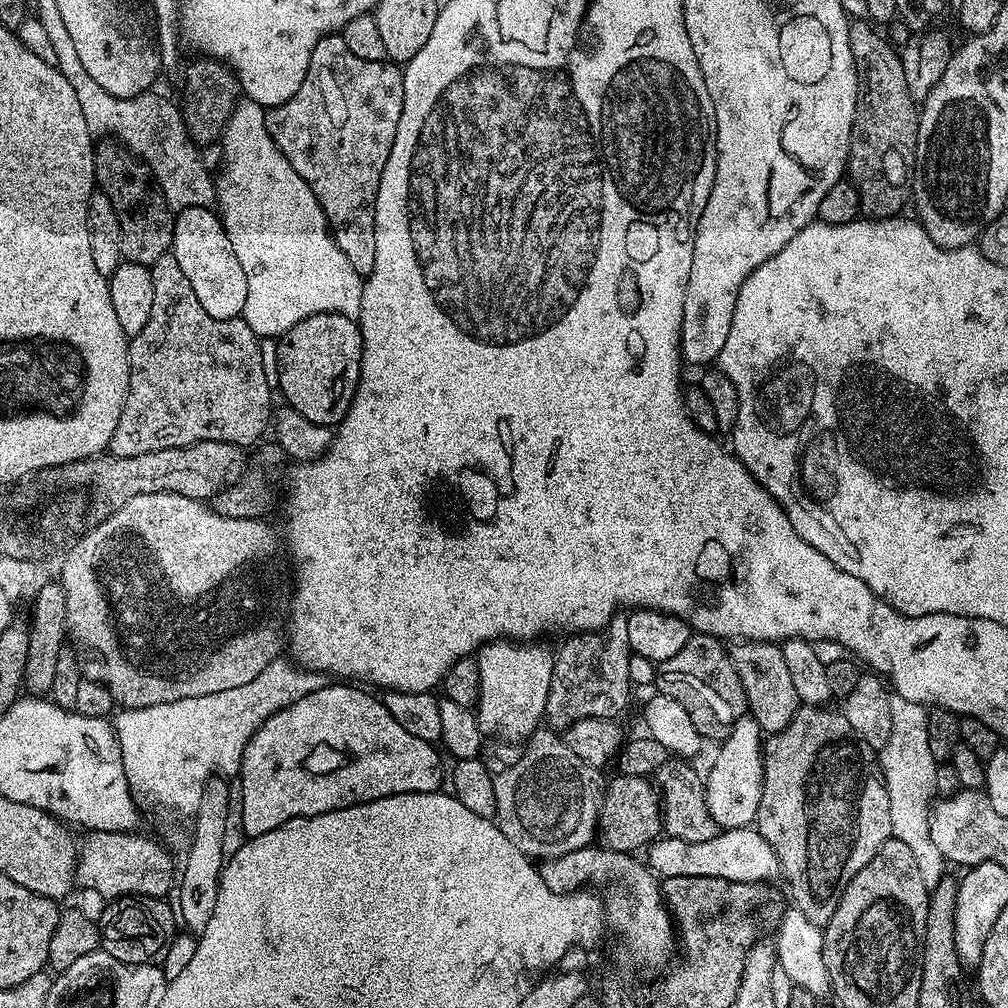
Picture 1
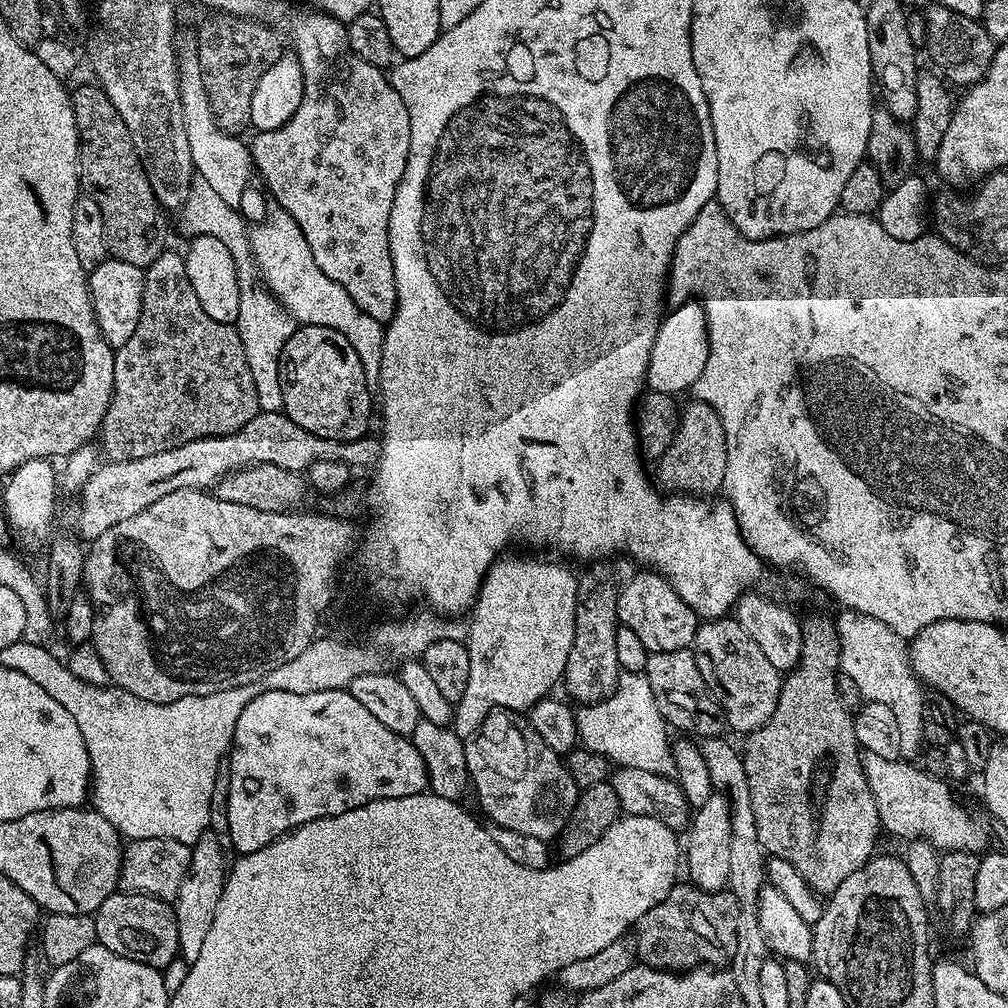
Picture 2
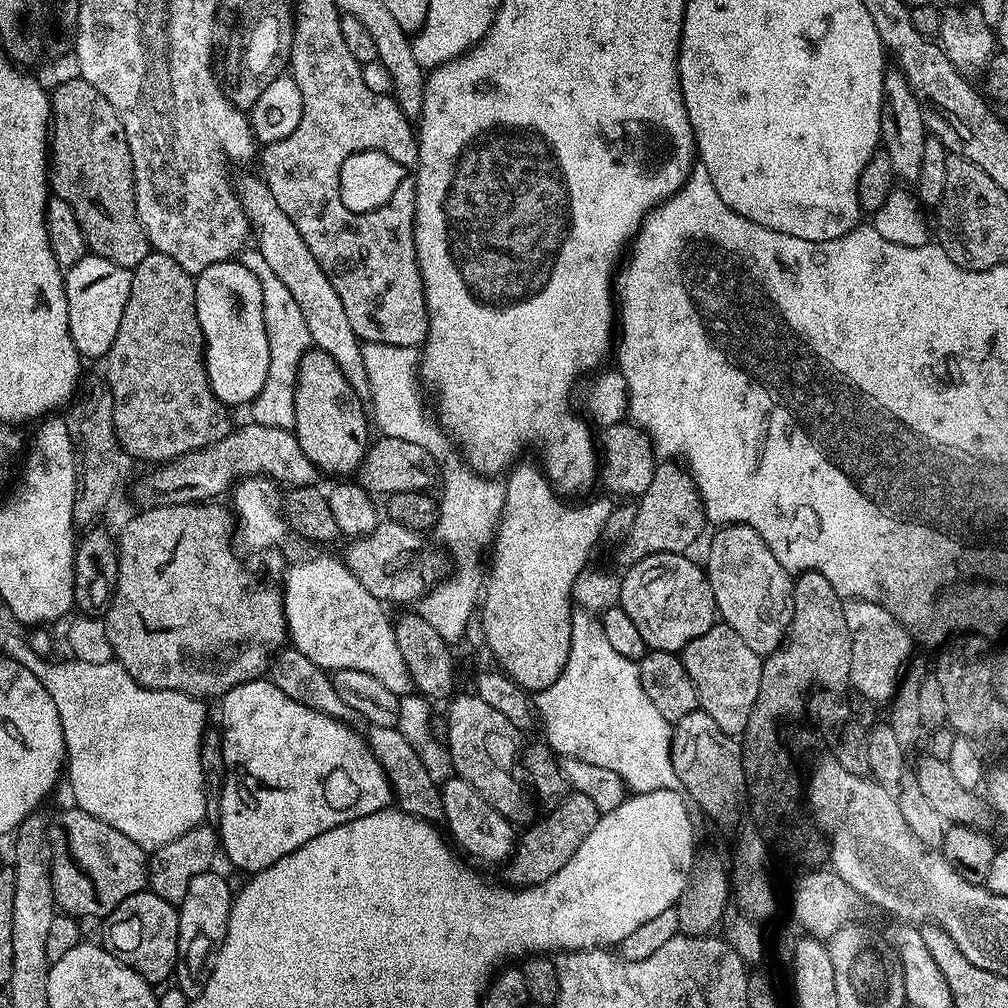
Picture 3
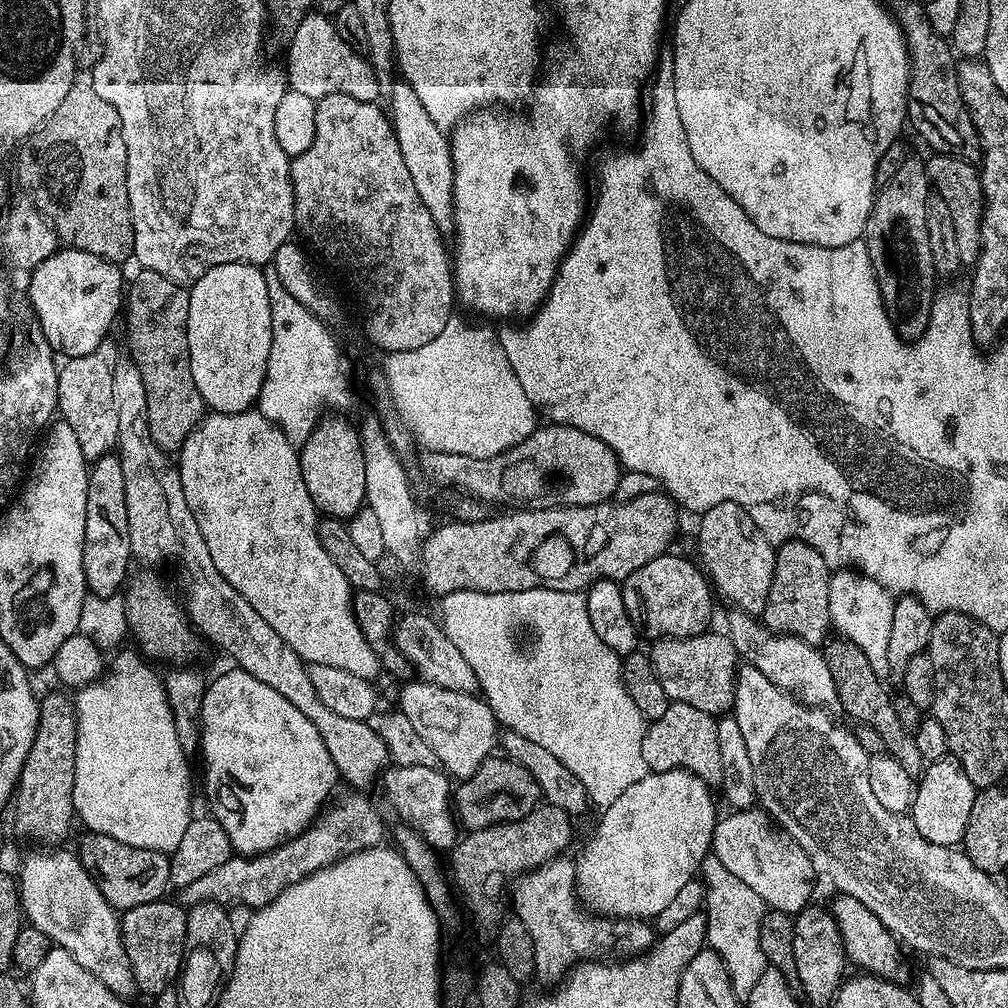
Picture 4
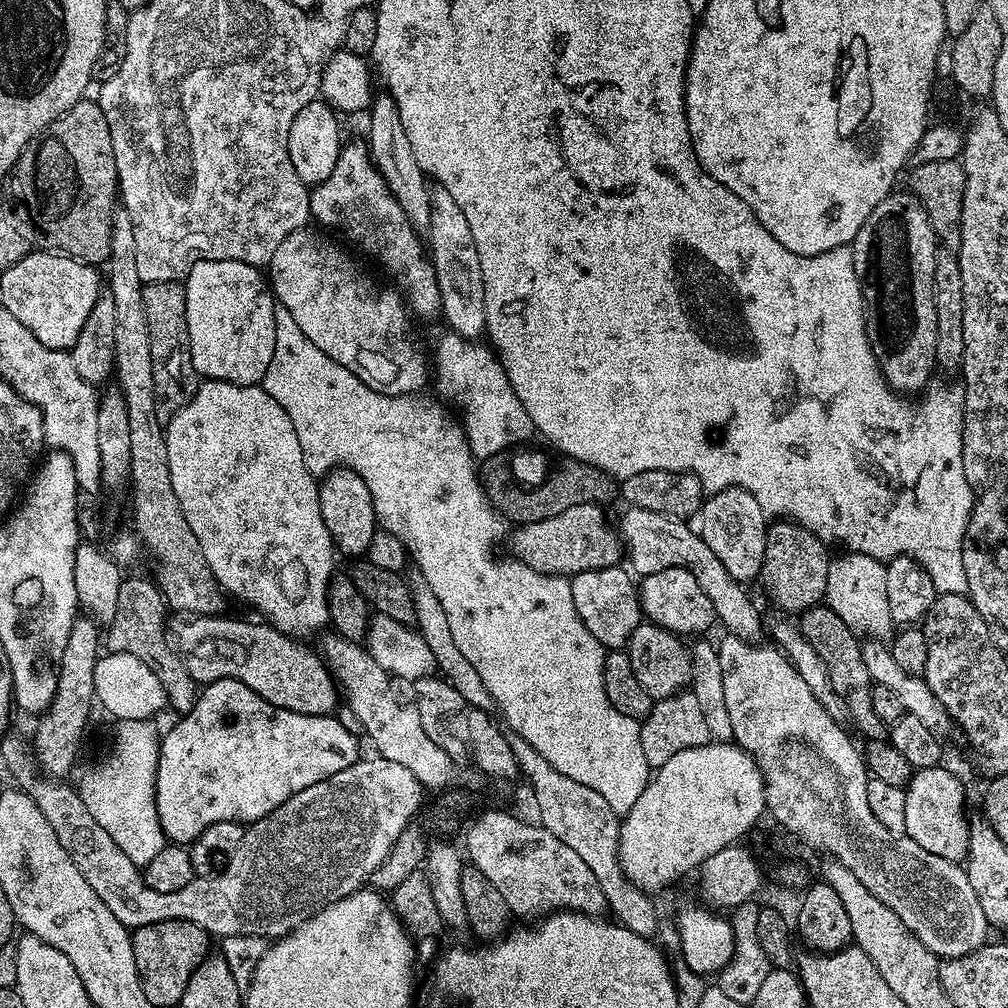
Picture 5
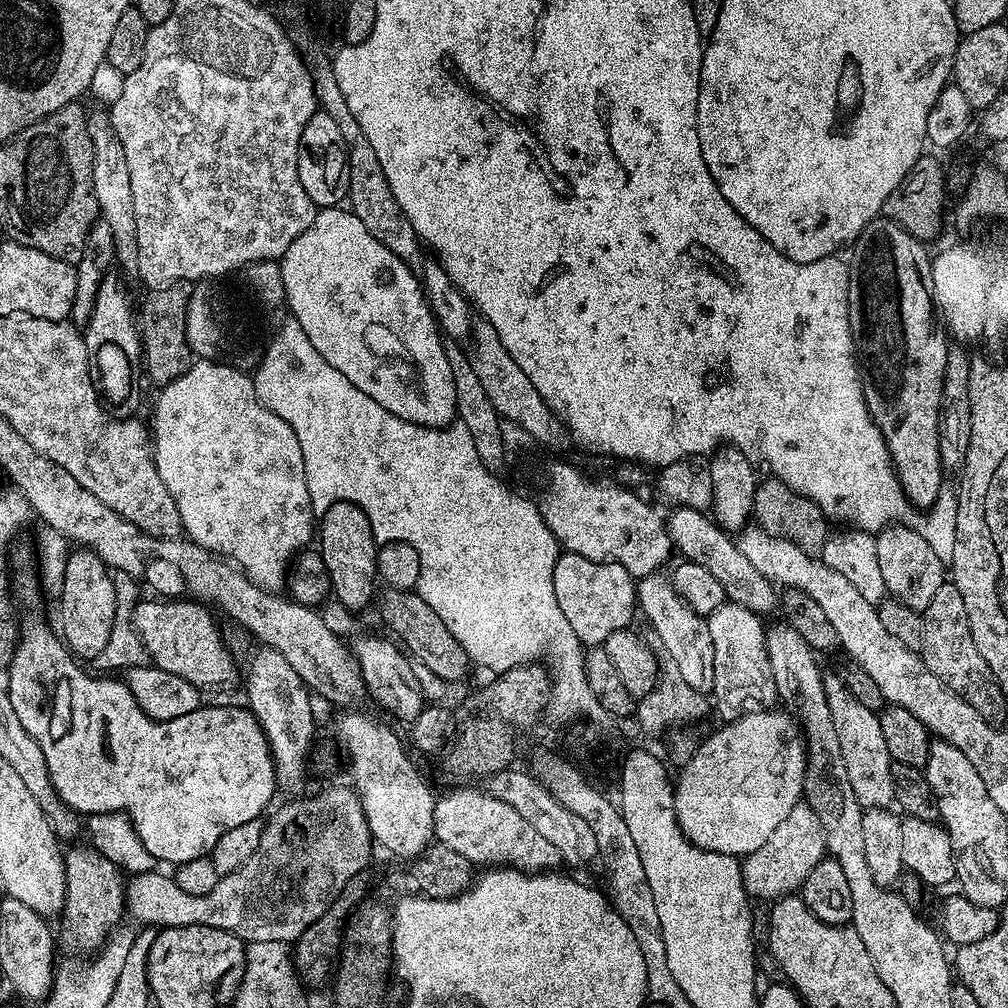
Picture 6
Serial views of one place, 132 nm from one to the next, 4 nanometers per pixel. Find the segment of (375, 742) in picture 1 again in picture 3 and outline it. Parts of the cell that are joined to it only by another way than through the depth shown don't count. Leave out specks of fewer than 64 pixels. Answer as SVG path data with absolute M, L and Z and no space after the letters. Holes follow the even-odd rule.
M268 678L247 680L234 686L229 692L225 692L223 696L219 697L218 704L220 704L218 729L221 736L222 758L225 762L218 835L223 855L228 855L230 862L228 864L233 869L240 869L247 874L266 870L270 866L274 866L274 862L278 862L278 858L286 858L286 854L290 854L301 848L306 842L310 842L310 838L318 838L318 834L322 834L334 826L342 826L354 818L362 818L366 814L380 812L393 803L392 788L388 785L388 779L382 766L369 750L367 739L361 733L359 736L351 728L351 723L336 720L332 716L322 714L319 710L310 710L310 706L302 706L302 702L294 702L294 698L286 698L286 694L282 694L282 690L278 690L278 686L274 686L271 679Z

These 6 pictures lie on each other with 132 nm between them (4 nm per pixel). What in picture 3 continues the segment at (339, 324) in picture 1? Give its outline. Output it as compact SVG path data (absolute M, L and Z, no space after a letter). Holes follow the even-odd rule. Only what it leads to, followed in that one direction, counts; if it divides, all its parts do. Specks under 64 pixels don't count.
M315 346L309 347L296 367L294 390L294 431L302 454L321 473L333 472L336 478L352 473L364 460L368 451L370 426L366 417L365 401L346 382L346 374L338 370L338 362L330 354Z

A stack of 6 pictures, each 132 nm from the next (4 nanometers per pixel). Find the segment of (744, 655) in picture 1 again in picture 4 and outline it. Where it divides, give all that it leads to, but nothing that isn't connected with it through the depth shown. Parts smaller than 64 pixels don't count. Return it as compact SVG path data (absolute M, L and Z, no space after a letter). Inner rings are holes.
M709 630L698 636L660 638L653 644L656 645L650 648L650 655L654 674L658 674L669 701L689 704L713 718L733 711L738 657L729 636L723 631Z

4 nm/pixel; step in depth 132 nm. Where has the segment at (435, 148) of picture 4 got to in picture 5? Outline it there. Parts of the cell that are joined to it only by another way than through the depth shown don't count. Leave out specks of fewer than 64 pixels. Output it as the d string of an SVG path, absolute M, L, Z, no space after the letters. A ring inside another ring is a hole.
M436 186L429 191L429 208L426 248L438 280L440 316L451 331L468 340L476 340L485 335L489 320L484 301L486 282L482 278L482 262L478 262L478 246L474 246L474 234L470 234L470 224L466 222L462 208L444 188Z

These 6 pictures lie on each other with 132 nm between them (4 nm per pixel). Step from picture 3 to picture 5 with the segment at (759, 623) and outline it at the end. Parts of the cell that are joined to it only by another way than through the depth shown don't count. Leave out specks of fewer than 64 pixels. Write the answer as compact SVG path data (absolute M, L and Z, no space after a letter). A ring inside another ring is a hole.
M727 488L711 493L700 506L699 520L698 531L702 542L706 542L706 546L714 550L714 555L718 557L718 562L722 562L726 574L730 574L730 578L743 585L747 585L748 580L755 581L766 559L769 521L762 506L758 506L754 494L741 488Z

